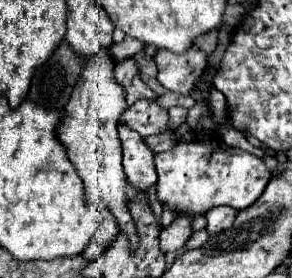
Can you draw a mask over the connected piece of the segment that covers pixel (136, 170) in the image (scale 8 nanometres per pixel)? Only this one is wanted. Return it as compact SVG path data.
M123 124L119 126L119 138L123 144L123 170L129 178L129 184L135 190L145 192L149 186L157 182L155 164L153 164L155 154L137 132L133 132Z

